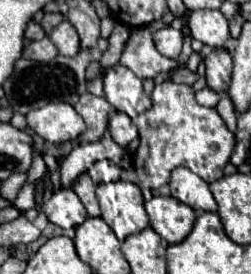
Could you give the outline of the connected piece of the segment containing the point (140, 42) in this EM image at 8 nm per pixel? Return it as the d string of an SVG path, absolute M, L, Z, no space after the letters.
M147 26L133 28L131 38L119 60L123 66L135 72L139 78L155 78L161 72L169 72L177 68L177 60L171 60L157 52L152 33Z

